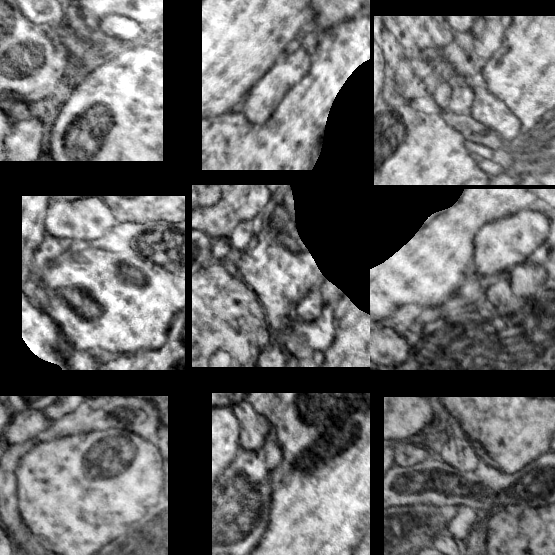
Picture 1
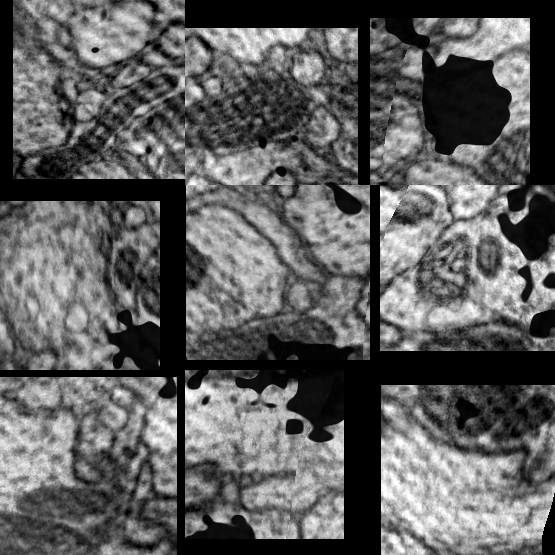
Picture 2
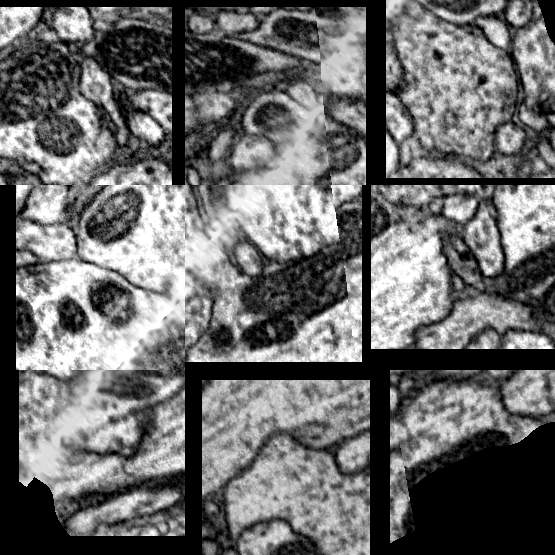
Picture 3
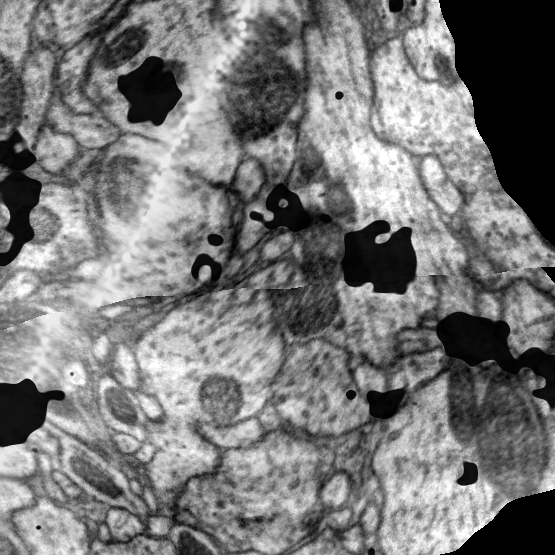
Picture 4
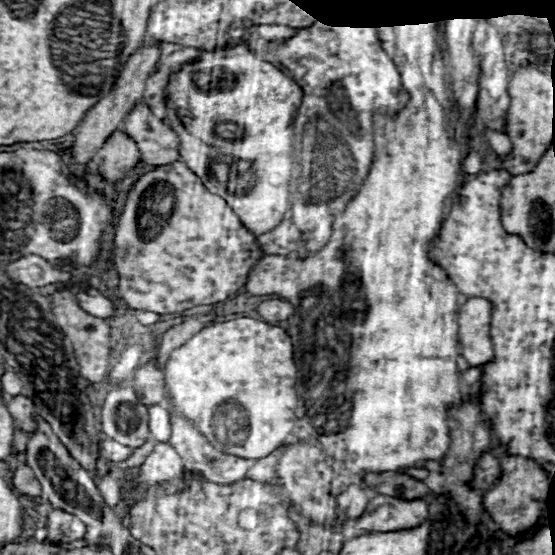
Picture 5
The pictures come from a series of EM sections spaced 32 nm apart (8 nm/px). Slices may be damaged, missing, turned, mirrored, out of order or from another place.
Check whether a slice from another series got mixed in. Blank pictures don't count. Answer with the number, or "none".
none

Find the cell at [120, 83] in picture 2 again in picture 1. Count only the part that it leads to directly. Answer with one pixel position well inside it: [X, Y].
[405, 453]

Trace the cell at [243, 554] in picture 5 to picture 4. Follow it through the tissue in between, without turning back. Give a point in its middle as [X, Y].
[263, 498]

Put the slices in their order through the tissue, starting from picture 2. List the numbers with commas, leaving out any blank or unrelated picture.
2, 1, 5, 3, 4

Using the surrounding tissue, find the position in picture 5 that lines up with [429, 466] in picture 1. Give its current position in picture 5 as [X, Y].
[50, 493]

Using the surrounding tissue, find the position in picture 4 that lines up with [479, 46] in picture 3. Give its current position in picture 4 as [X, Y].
[244, 540]

